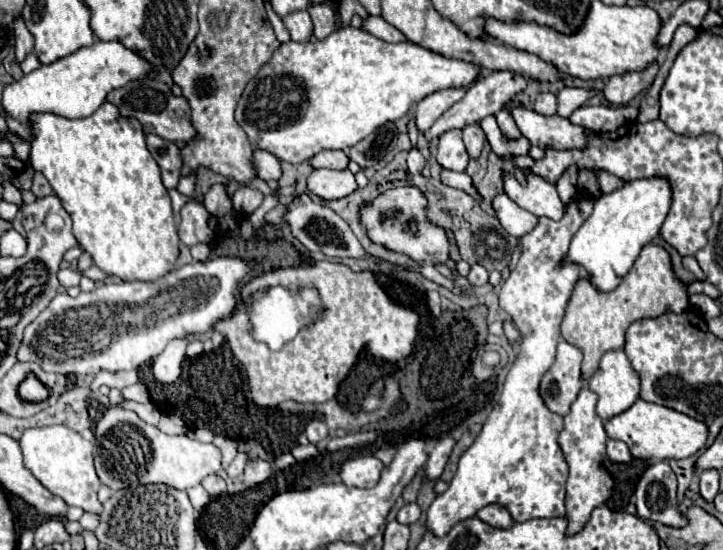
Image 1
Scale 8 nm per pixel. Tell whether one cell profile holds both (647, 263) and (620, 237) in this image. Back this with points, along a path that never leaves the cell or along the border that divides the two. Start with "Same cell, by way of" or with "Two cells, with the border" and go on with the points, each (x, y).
Two cells, with the border (616, 288), (623, 281), (623, 278), (630, 272), (630, 269), (634, 265), (636, 265), (640, 251), (647, 244), (651, 244)

